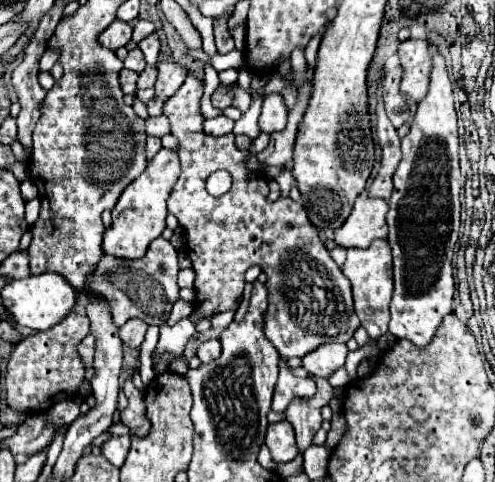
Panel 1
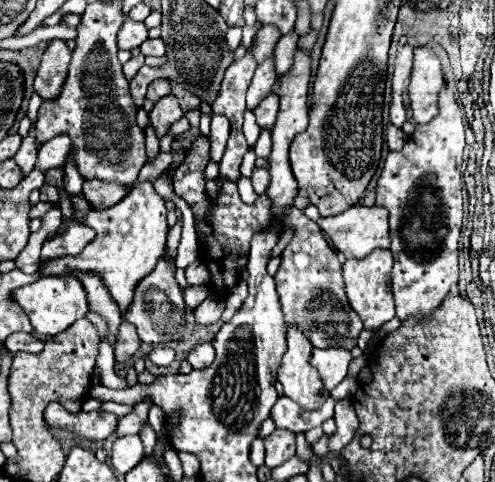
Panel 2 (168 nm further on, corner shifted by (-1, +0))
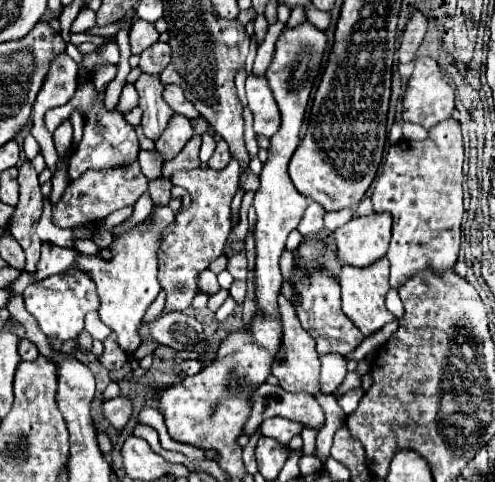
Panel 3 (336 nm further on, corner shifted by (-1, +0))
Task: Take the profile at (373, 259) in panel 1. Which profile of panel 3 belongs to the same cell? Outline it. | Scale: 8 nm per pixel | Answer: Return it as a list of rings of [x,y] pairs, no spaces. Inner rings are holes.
[[[381,257],[379,261],[371,263],[369,267],[363,267],[363,269],[355,269],[349,265],[345,265],[341,269],[339,283],[341,283],[341,297],[343,297],[343,313],[347,313],[347,317],[351,317],[351,321],[361,329],[363,335],[371,335],[371,333],[379,331],[385,323],[395,319],[393,313],[387,311],[387,307],[385,307],[385,295],[389,291],[387,273],[389,273],[389,261],[385,257]]]

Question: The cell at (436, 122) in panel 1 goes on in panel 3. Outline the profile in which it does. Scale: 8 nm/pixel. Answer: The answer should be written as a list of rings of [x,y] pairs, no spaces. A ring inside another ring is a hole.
[[[449,117],[439,125],[429,129],[429,137],[423,141],[399,141],[387,151],[383,169],[373,187],[373,207],[375,211],[387,211],[393,215],[393,237],[387,251],[391,263],[391,289],[399,289],[419,271],[435,271],[437,275],[455,267],[459,257],[461,241],[461,221],[463,221],[463,135],[459,121]]]

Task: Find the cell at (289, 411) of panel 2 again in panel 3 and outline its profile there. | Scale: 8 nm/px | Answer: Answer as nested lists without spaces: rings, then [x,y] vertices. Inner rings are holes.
[[[269,417],[261,425],[263,435],[273,437],[273,439],[277,439],[283,445],[287,445],[291,441],[291,437],[299,435],[303,429],[305,429],[303,425],[299,425],[297,421],[287,421],[285,417]]]

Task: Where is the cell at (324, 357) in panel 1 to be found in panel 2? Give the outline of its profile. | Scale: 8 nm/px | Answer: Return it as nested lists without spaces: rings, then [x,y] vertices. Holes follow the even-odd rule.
[[[313,349],[311,363],[315,363],[325,387],[333,389],[345,379],[351,359],[351,353],[345,349]]]

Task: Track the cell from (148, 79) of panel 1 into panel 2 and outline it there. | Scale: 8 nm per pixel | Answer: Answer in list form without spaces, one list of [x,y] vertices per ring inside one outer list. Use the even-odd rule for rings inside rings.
[[[153,81],[149,85],[149,91],[147,91],[147,97],[151,101],[159,101],[161,97],[167,97],[171,95],[171,83],[169,81]]]

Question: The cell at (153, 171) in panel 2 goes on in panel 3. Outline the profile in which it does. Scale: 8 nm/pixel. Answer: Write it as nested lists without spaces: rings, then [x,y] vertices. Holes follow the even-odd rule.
[[[159,177],[159,179],[149,181],[149,195],[151,195],[155,205],[167,205],[169,203],[169,189],[171,189],[169,179]]]

